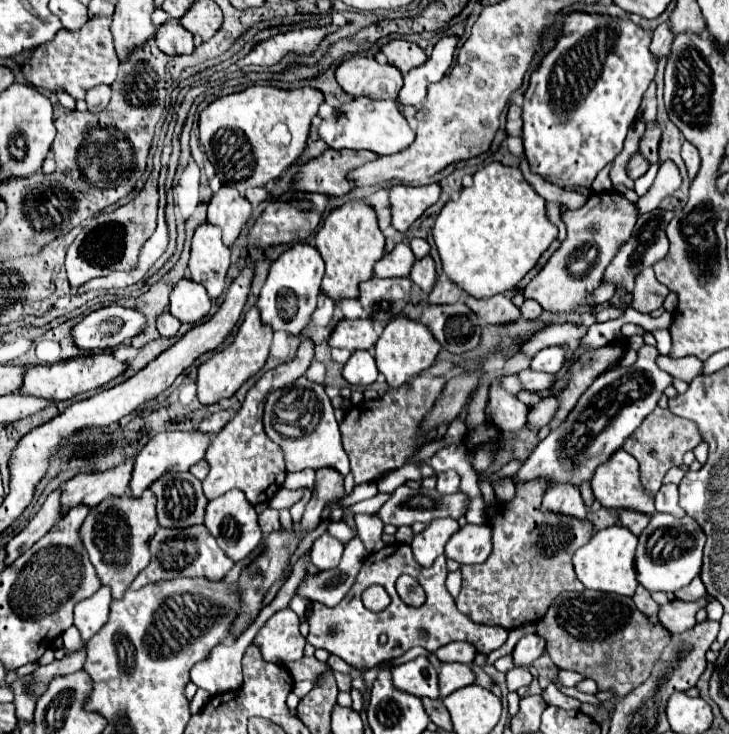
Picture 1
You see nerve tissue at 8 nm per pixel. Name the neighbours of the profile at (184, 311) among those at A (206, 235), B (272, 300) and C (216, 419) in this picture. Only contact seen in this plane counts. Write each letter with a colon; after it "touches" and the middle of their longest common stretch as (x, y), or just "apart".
A: touches (202, 286)
B: apart
C: apart

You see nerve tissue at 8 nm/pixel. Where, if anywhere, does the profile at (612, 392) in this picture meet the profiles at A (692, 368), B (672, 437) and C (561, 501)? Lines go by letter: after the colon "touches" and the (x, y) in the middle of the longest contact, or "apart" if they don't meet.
A: touches (663, 368)
B: touches (637, 426)
C: touches (565, 483)

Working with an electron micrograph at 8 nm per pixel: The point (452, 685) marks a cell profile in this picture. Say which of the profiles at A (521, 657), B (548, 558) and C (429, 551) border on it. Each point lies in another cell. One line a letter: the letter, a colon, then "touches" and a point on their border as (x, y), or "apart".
A: apart
B: apart
C: apart

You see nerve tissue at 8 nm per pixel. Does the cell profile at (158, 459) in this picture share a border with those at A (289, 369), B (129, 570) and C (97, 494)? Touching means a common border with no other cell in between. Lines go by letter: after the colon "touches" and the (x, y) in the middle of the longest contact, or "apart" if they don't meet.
A: touches (208, 446)
B: touches (141, 494)
C: touches (131, 476)

